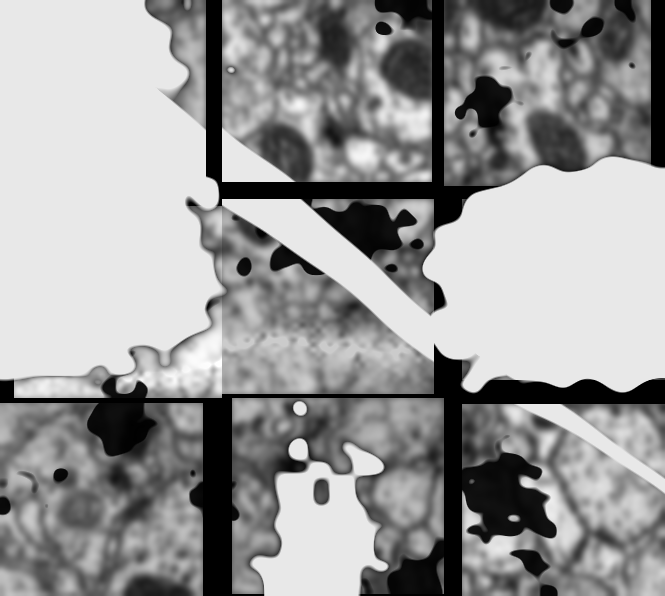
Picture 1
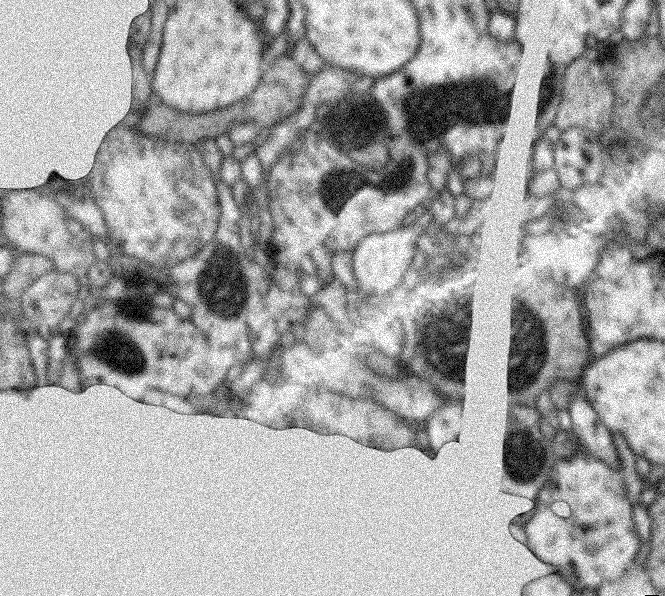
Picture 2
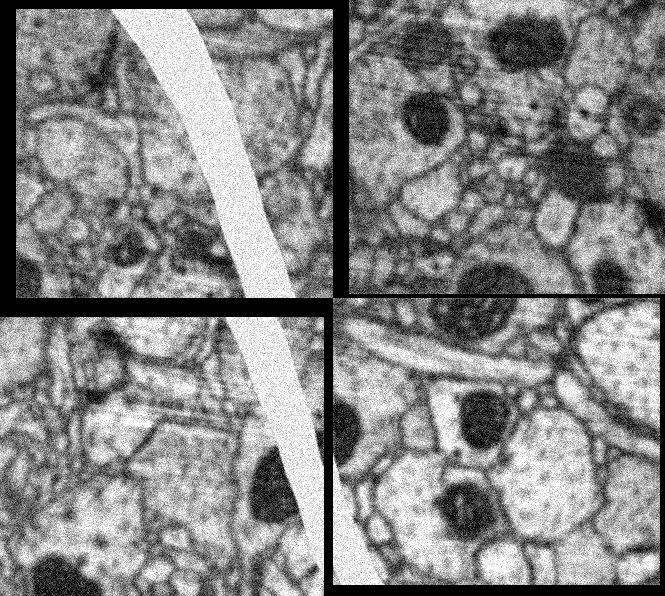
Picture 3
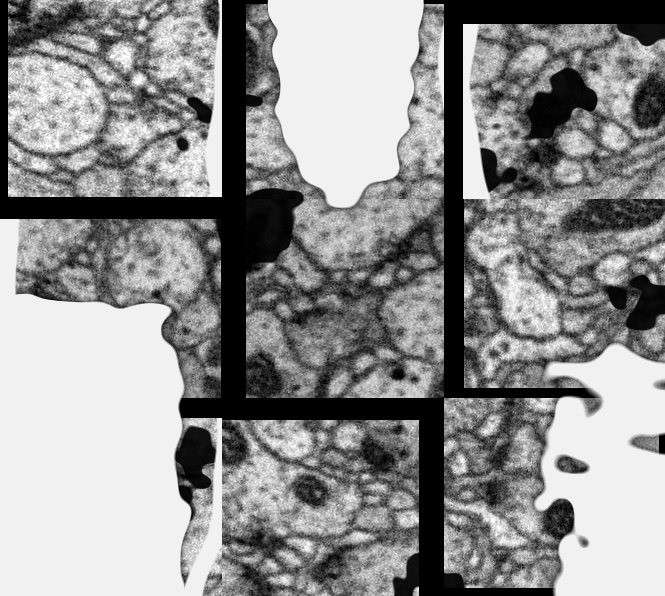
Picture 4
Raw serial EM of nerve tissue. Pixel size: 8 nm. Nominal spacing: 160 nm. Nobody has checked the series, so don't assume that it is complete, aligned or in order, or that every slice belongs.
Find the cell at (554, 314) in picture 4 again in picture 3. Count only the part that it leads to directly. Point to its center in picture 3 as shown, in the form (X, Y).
(114, 428)

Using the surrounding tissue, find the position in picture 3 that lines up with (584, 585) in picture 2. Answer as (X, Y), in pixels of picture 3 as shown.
(531, 534)

